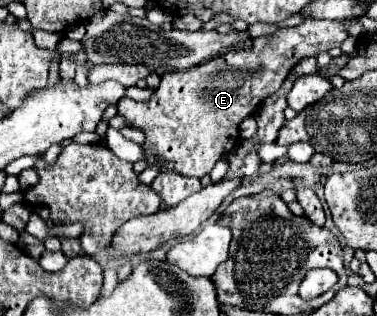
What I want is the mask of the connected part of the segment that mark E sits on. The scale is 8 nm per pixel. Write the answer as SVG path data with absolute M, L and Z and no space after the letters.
M306 19L298 27L258 37L248 49L230 49L186 71L168 71L162 75L158 91L154 91L148 101L122 99L118 103L118 115L124 117L128 127L144 131L146 141L142 149L148 167L156 167L160 173L174 171L186 177L204 177L222 155L238 145L238 125L254 115L258 105L280 89L290 69L306 57L316 57L322 51L340 47L348 35L348 23L356 23L356 19Z

